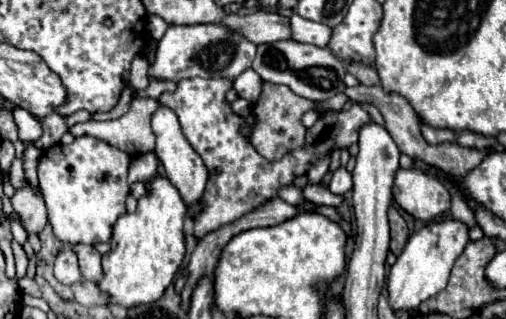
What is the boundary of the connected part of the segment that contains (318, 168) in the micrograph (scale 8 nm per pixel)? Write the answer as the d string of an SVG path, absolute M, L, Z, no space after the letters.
M324 157L320 159L310 171L308 171L308 183L320 183L320 179L326 175L328 171L328 163L330 163L330 157Z

